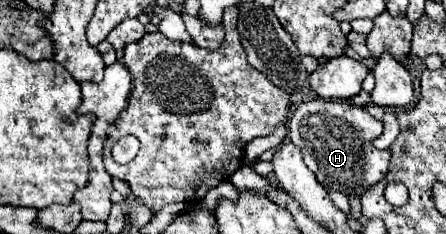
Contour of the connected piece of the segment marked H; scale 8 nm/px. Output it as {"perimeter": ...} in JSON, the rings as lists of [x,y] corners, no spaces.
{"perimeter":[[[340,100],[302,102],[288,120],[288,136],[300,148],[304,164],[316,174],[318,182],[342,194],[362,194],[382,180],[388,172],[390,150],[378,150],[372,142],[382,134],[382,122],[372,118],[362,106]]]}

